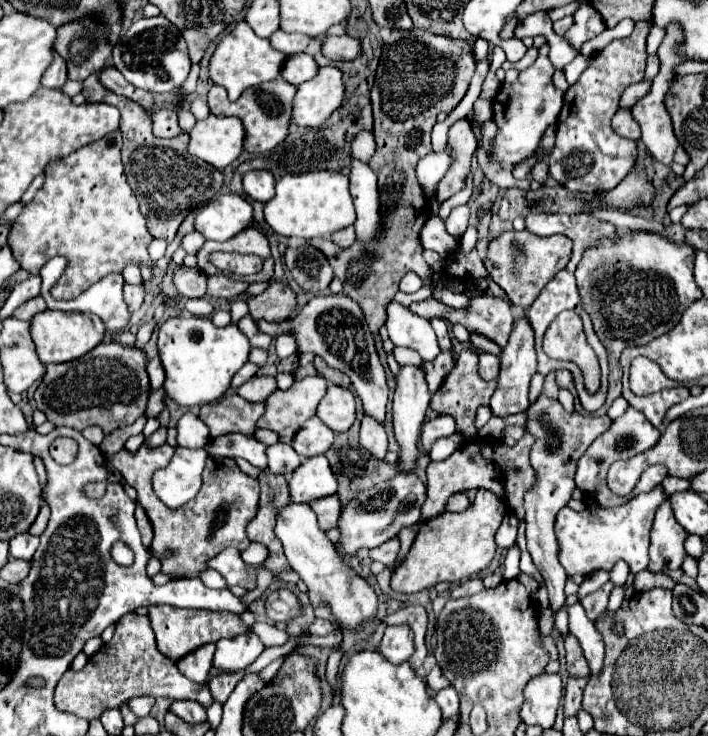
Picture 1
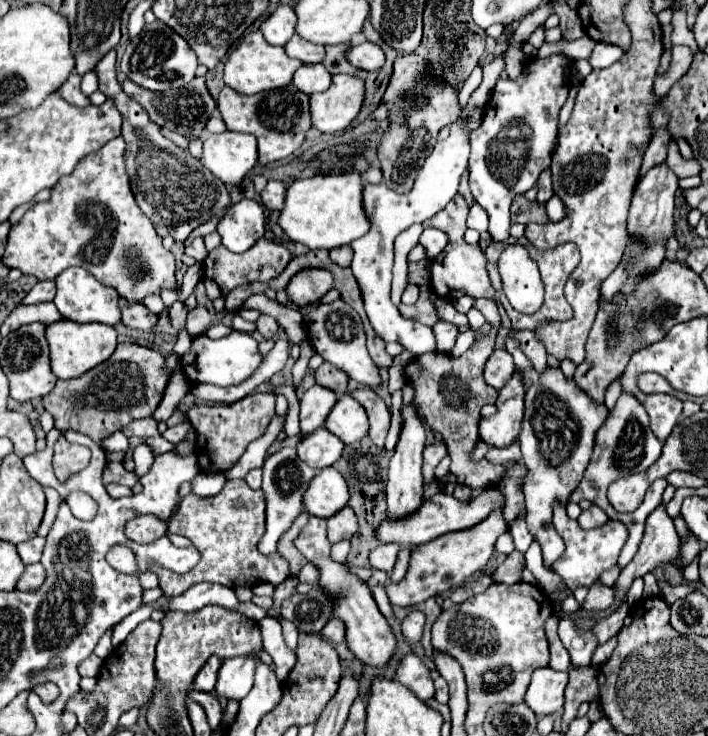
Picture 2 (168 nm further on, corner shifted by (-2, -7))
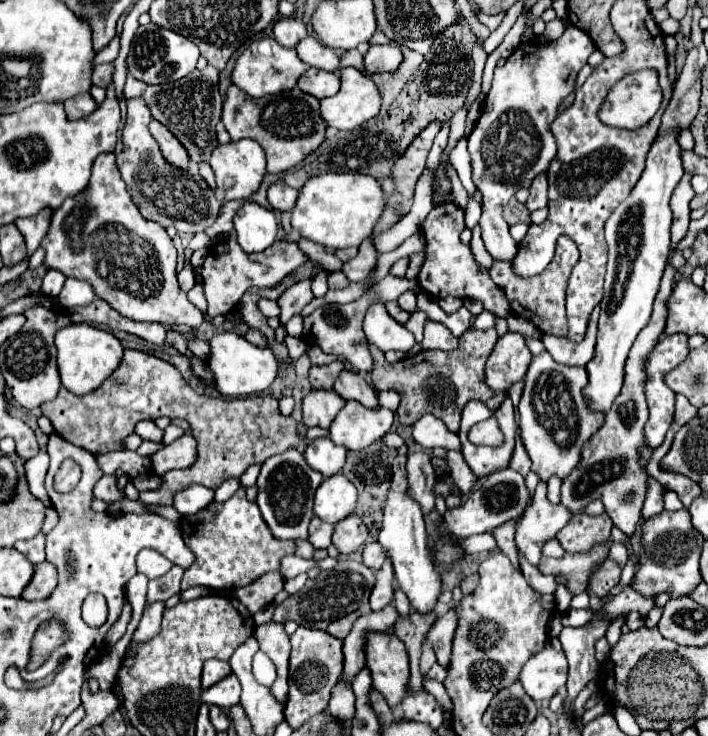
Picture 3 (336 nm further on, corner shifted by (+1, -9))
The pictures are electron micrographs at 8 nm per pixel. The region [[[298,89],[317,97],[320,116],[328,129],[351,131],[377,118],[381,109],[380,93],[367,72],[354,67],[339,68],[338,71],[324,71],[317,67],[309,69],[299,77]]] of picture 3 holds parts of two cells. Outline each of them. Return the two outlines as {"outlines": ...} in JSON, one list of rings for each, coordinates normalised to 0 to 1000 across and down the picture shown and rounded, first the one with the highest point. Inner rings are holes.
{"outlines":[[[[436,91],[422,105],[419,117],[421,121],[448,132],[449,136],[458,135],[477,126],[477,122],[480,122],[480,103],[477,96],[468,98],[448,91]]],[[[500,91],[479,92],[480,122],[469,132],[451,135],[451,152],[463,175],[496,178],[506,171],[532,160],[538,148],[537,126],[518,98]]]]}

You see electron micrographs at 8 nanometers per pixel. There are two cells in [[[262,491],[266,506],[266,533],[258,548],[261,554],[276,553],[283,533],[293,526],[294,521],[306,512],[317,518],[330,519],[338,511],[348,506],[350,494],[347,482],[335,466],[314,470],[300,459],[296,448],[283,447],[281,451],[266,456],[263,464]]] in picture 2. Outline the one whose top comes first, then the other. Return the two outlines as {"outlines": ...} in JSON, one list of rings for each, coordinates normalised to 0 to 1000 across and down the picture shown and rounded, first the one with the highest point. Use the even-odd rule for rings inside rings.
{"outlines":[[[[400,607],[397,613],[376,620],[371,630],[370,667],[376,688],[376,724],[371,727],[364,745],[369,753],[390,751],[394,734],[400,724],[414,715],[415,708],[432,696],[429,688],[429,670],[432,670],[446,639],[424,624],[418,609]]],[[[473,633],[449,639],[429,670],[432,697],[459,707],[492,688],[493,681],[490,655]]]]}

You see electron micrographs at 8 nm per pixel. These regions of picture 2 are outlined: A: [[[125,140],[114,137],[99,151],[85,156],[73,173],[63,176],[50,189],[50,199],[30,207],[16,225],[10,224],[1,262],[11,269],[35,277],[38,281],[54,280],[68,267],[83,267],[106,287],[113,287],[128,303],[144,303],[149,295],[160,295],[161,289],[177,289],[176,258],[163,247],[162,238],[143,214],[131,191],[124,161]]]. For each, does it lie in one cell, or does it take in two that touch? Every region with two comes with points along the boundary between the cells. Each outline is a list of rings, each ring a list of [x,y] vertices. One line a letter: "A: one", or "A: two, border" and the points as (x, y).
A: one

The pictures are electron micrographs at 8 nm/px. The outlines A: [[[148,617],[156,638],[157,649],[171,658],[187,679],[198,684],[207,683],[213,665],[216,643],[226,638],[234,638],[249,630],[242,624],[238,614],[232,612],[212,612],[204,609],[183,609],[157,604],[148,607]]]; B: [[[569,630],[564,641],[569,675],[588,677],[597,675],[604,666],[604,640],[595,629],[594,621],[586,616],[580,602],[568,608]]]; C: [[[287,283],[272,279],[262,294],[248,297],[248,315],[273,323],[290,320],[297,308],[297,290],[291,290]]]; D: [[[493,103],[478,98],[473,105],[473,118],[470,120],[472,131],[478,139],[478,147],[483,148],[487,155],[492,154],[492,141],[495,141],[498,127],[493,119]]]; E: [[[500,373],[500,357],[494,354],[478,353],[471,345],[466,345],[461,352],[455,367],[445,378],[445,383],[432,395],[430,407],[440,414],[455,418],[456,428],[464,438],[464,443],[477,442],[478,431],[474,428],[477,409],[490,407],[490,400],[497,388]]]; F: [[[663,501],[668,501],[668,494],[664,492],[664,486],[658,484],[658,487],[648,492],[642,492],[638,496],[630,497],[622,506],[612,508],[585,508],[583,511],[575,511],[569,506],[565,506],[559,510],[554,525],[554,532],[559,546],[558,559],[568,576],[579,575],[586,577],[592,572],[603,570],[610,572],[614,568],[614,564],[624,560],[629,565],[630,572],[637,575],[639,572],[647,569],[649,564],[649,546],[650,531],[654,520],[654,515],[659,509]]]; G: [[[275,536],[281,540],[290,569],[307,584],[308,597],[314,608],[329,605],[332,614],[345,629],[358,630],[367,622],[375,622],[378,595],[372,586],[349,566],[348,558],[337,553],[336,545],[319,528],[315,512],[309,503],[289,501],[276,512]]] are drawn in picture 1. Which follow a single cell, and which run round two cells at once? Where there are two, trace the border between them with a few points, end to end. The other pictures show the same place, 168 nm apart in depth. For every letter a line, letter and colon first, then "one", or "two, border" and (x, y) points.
A: two, border (215, 643), (204, 643), (175, 661)
B: two, border (570, 632), (578, 641), (590, 674)
C: one
D: two, border (492, 117), (487, 118), (480, 125), (478, 141)
E: two, border (478, 353), (477, 373), (485, 380), (496, 380)
F: one
G: one

